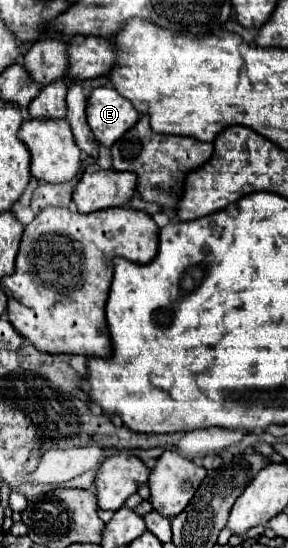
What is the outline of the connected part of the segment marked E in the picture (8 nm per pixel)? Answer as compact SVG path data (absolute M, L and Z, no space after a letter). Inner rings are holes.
M98 87L90 93L86 115L96 141L104 147L112 147L140 119L134 105L112 87Z

